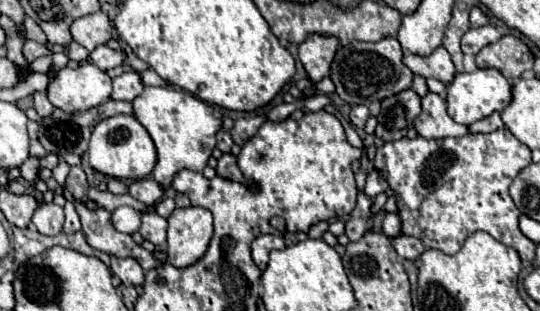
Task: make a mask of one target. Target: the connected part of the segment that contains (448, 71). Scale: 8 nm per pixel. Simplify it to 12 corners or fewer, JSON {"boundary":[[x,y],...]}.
{"boundary":[[444,47],[430,57],[406,53],[404,65],[424,79],[452,83],[456,69]]}

